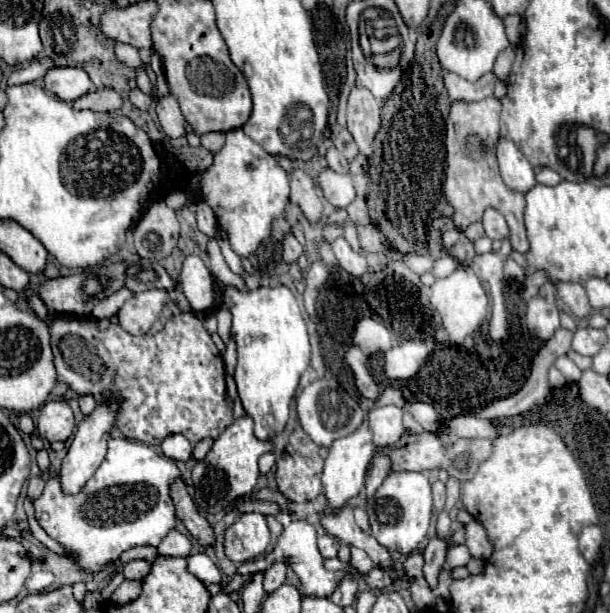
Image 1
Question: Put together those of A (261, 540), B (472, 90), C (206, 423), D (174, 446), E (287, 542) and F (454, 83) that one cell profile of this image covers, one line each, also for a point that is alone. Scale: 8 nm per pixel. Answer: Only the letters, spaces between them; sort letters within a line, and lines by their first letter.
A
B F
C
D
E

